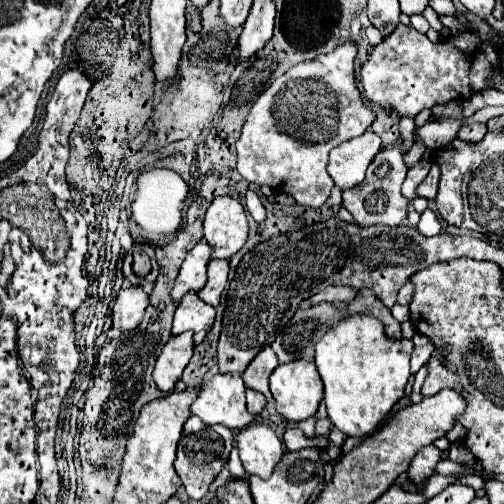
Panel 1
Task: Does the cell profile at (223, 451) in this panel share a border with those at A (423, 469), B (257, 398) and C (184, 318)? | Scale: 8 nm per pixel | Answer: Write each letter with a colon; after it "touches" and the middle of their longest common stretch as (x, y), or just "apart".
A: apart
B: apart
C: apart

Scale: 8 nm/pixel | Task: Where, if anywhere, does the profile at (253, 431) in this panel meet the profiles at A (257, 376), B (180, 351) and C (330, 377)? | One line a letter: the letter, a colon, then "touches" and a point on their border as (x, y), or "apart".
A: apart
B: apart
C: apart

